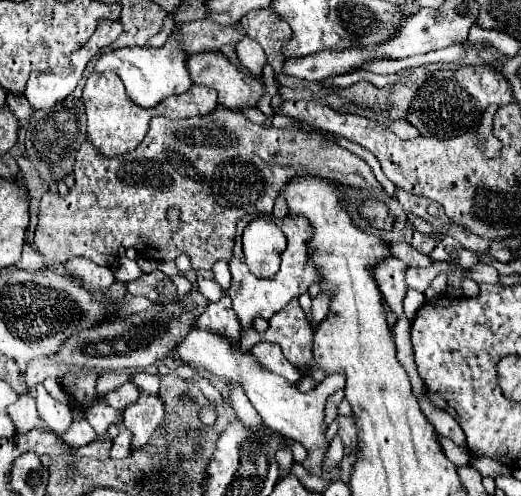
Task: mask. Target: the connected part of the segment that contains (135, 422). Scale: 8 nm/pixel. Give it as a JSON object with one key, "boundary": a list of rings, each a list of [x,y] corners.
{"boundary":[[[141,393],[135,403],[127,405],[123,413],[123,423],[132,434],[131,449],[144,446],[163,427],[163,421],[163,401],[157,395]]]}

